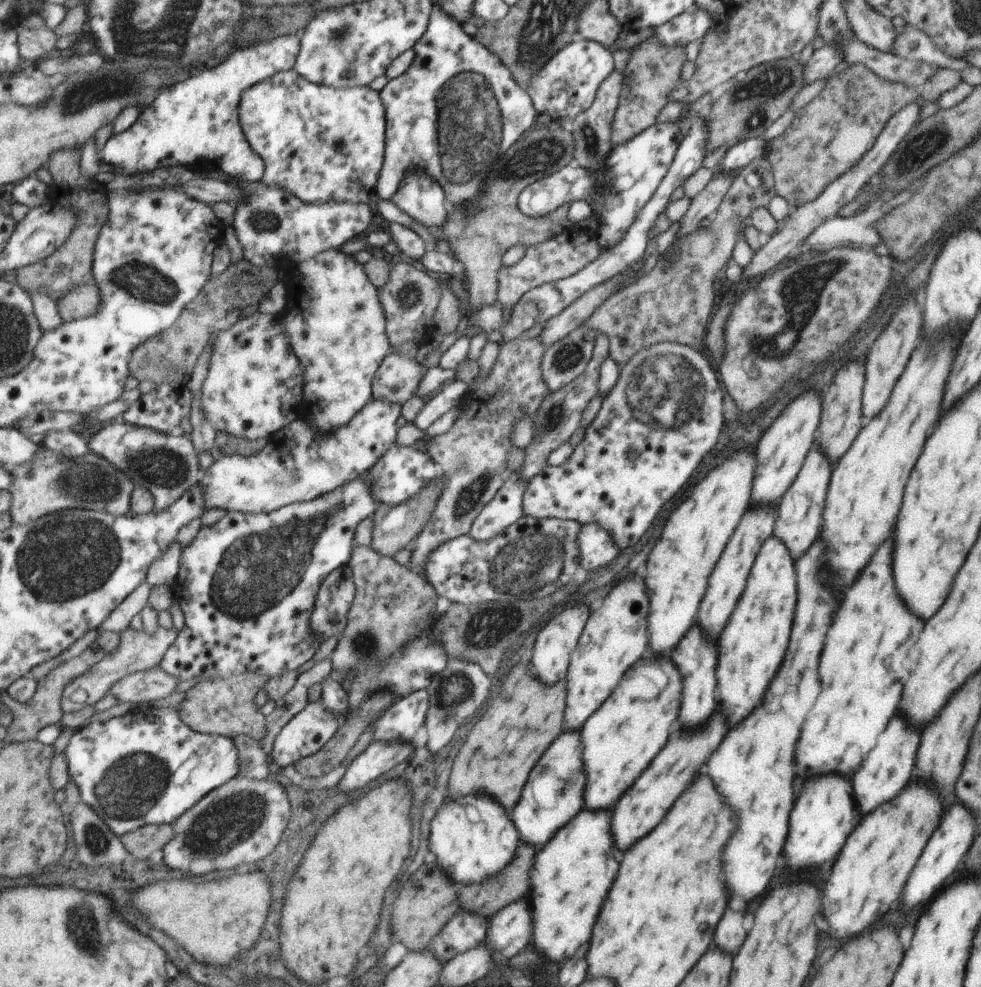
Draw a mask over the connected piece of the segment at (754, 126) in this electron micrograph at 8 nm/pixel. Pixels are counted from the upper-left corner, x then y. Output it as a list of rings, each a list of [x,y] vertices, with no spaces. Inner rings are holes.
[[[795,57],[792,60],[756,65],[756,68],[742,74],[734,84],[720,91],[705,120],[709,135],[705,146],[704,168],[720,174],[720,164],[730,147],[761,136],[776,119],[788,111],[794,96],[806,86],[803,81],[804,69],[804,64],[800,64]]]

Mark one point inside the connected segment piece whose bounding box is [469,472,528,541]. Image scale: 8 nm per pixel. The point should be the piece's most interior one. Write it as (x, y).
(507, 506)

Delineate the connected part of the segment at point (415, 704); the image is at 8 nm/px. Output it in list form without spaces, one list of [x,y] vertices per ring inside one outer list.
[[[420,689],[405,697],[400,697],[374,722],[374,741],[396,739],[403,743],[412,742],[418,728],[424,724],[430,710],[430,693]]]

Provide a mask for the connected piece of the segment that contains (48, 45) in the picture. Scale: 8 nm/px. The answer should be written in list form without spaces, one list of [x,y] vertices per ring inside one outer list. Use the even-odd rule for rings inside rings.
[[[20,29],[19,44],[26,63],[36,62],[58,48],[60,37],[49,29]]]

